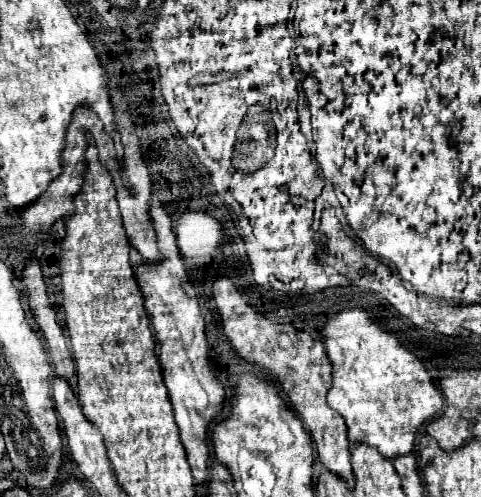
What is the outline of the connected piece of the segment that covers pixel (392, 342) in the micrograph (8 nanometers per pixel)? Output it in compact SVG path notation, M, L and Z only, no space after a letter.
M358 306L330 314L324 328L320 330L320 336L332 364L332 388L328 390L326 400L328 406L344 418L348 426L348 440L376 446L386 458L412 452L418 428L430 418L438 416L444 408L442 394L434 386L434 380L422 362L412 352L408 352L390 332L382 330L376 320L368 318L368 312Z

